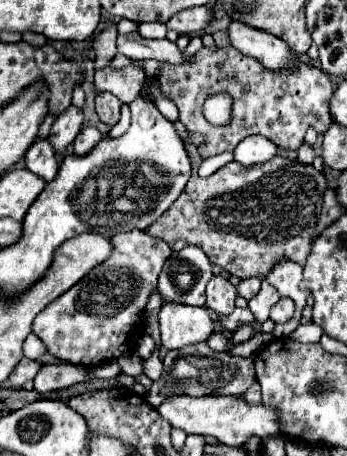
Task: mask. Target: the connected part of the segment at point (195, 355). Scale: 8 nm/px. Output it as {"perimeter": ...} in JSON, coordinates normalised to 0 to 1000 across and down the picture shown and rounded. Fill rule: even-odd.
{"perimeter":[[[591,754],[533,759],[522,768],[487,768],[470,785],[470,820],[458,838],[447,838],[424,855],[424,882],[435,890],[452,890],[470,882],[470,873],[499,864],[550,864],[550,868],[597,868],[597,864],[666,864],[695,868],[729,838],[735,838],[735,789],[729,785],[683,785],[660,781],[648,772],[614,772]],[[550,789],[550,803],[522,803],[527,794]]]}

